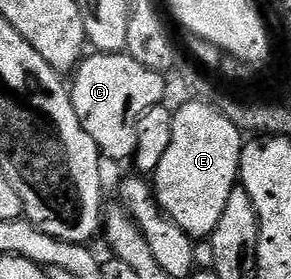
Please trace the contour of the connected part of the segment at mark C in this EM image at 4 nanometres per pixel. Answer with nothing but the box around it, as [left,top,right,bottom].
[69,51,167,161]

